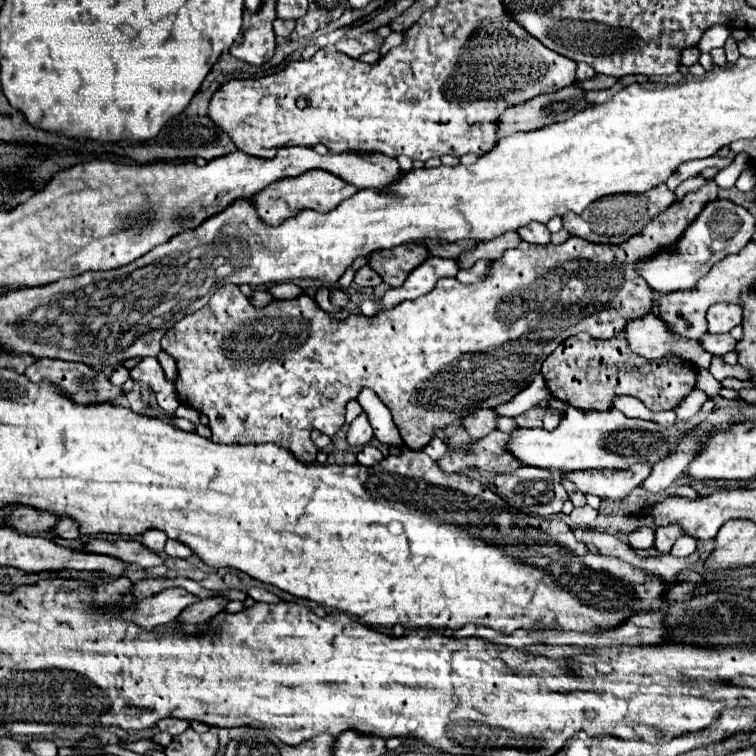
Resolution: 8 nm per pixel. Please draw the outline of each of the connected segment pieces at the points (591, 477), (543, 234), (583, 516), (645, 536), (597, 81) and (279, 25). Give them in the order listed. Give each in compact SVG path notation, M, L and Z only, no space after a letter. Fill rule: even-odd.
M635 464L629 470L573 470L561 472L561 480L573 482L583 494L595 494L609 500L625 500L633 488L643 484L651 466Z
M531 222L531 224L523 226L523 228L519 228L517 232L519 232L521 240L527 240L531 244L547 244L549 238L551 238L545 224L539 224L539 222Z
M583 506L583 508L573 508L573 512L569 514L571 522L577 526L589 526L595 518L597 518L597 510L593 510L591 506Z
M643 526L643 528L637 528L637 530L633 530L631 534L629 534L629 544L633 546L633 548L649 548L649 546L653 546L653 536L655 536L655 532L653 532L655 528L651 528L651 526Z
M597 74L595 78L585 80L585 82L577 82L577 84L583 86L583 90L605 90L605 88L611 88L615 82L617 82L617 78L613 78L613 76Z
M275 20L275 34L287 38L291 32L295 30L295 22L293 20Z

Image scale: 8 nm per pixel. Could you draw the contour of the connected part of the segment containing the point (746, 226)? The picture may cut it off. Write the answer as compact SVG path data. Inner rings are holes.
M717 198L703 208L699 218L689 226L687 234L683 234L675 250L665 250L663 254L657 254L653 260L641 262L637 270L659 294L693 290L693 286L711 270L715 262L727 258L729 254L737 254L751 240L753 232L755 218L745 208L729 200Z

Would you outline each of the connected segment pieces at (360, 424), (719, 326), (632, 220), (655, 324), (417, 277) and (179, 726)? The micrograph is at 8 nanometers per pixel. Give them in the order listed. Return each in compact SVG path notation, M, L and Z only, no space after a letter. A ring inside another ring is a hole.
M361 412L353 422L351 422L351 428L347 432L347 442L351 446L365 446L373 440L373 428L367 420L367 414Z
M719 302L713 304L707 310L707 322L709 322L709 334L725 334L731 328L741 324L743 308L739 304L729 304L729 302Z
M666 184L655 186L655 190L649 190L647 194L621 194L621 196L607 196L597 202L593 202L585 212L563 214L563 226L569 234L599 242L599 244L621 244L629 240L631 236L637 236L643 232L643 228L659 214L663 214L671 204L675 202L675 194L667 188Z
M649 314L647 318L629 322L625 330L631 350L645 360L675 356L695 364L697 368L709 368L713 354L707 352L699 340L677 334L657 314Z
M429 256L421 266L417 266L405 280L403 286L391 288L385 292L383 298L379 298L381 308L397 306L397 302L403 300L415 300L435 288L435 282L445 276L455 276L459 272L455 260L443 260L437 256Z
M165 718L165 720L157 722L157 728L161 732L169 732L171 736L177 736L177 734L181 734L181 732L185 732L189 728L189 722L183 722L179 718Z

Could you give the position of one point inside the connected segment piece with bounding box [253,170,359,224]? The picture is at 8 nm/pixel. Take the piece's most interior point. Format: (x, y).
(317, 189)

